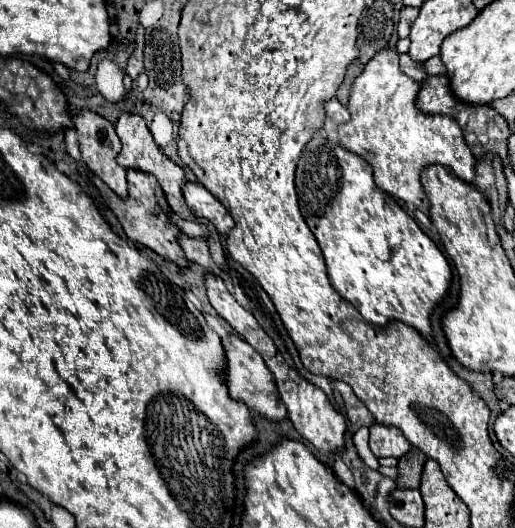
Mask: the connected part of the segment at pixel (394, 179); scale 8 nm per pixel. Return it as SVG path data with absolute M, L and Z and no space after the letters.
M384 49L376 53L352 85L348 109L352 119L338 127L340 145L364 157L374 171L376 185L388 195L412 203L428 213L430 201L422 187L422 171L430 163L452 165L454 173L466 183L476 181L476 157L464 141L460 125L446 115L426 115L416 109L420 83L410 79L398 67L398 51Z

